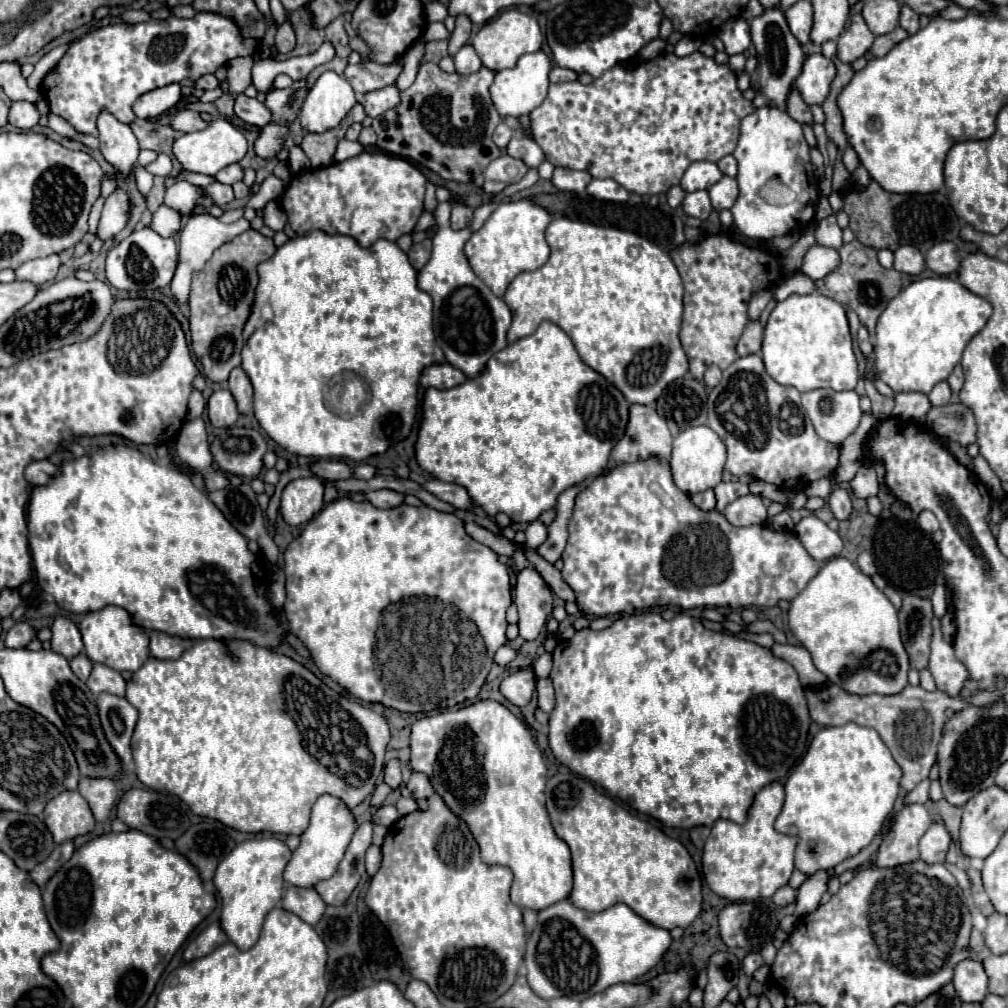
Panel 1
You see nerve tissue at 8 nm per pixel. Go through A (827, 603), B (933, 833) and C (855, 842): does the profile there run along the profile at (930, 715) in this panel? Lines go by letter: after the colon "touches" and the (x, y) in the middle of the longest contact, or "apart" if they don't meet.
A: touches (874, 692)
B: apart
C: touches (880, 739)

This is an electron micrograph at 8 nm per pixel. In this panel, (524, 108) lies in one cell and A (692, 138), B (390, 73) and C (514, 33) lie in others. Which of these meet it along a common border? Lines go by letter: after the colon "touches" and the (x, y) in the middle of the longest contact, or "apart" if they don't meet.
A: touches (543, 100)
B: apart
C: touches (517, 60)

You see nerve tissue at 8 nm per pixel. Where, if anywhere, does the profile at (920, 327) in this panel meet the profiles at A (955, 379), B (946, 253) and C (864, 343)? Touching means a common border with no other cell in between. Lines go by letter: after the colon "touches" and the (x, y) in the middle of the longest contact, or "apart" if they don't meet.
A: touches (952, 370)
B: touches (945, 275)
C: touches (872, 349)

